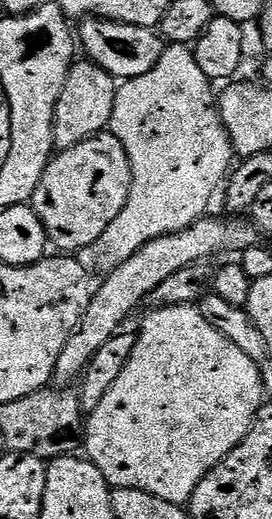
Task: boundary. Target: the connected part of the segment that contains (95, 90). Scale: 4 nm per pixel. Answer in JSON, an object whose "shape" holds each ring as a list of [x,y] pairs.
{"shape":[[[84,58],[81,61],[81,64],[80,61],[73,63],[70,74],[66,78],[66,86],[62,86],[58,106],[54,110],[52,139],[55,147],[60,150],[73,148],[92,136],[99,136],[112,123],[117,79],[93,64],[91,60]]]}

